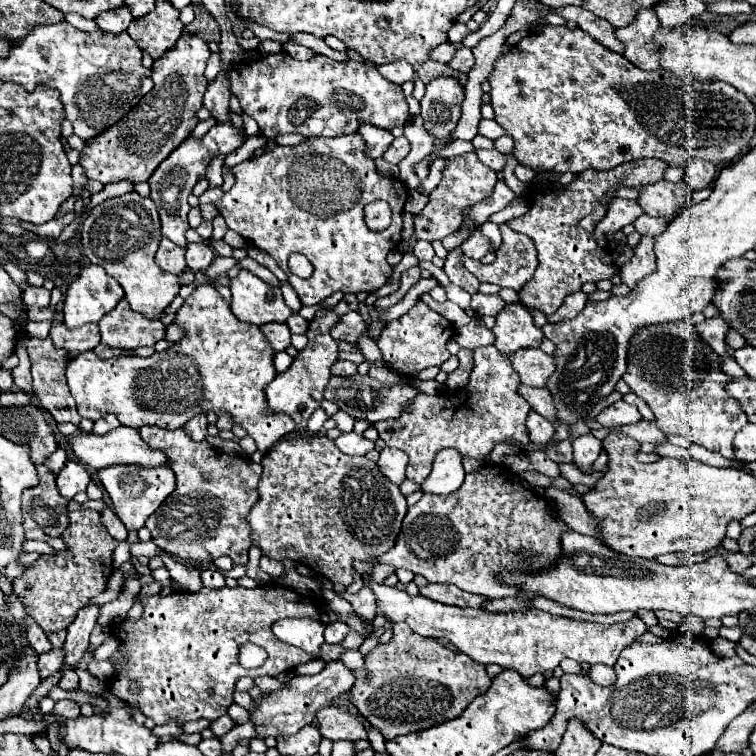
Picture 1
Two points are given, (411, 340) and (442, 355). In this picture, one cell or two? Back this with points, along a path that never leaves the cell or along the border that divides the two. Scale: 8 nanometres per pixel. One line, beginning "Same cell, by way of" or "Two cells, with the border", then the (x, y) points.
Same cell, by way of (427, 347)

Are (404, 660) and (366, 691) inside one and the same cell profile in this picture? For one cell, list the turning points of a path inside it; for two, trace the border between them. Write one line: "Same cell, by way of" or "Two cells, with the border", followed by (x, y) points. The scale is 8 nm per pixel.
Same cell, by way of (395, 687)

